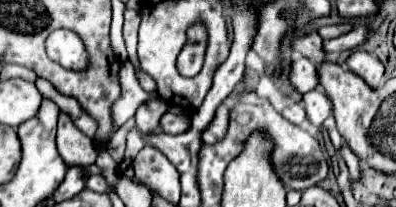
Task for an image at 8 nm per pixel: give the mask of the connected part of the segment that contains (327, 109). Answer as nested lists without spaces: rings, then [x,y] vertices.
[[[319,88],[303,94],[303,106],[307,112],[309,122],[315,128],[321,128],[325,118],[331,114],[331,106],[329,106],[329,98],[325,98],[325,94],[321,94]]]

